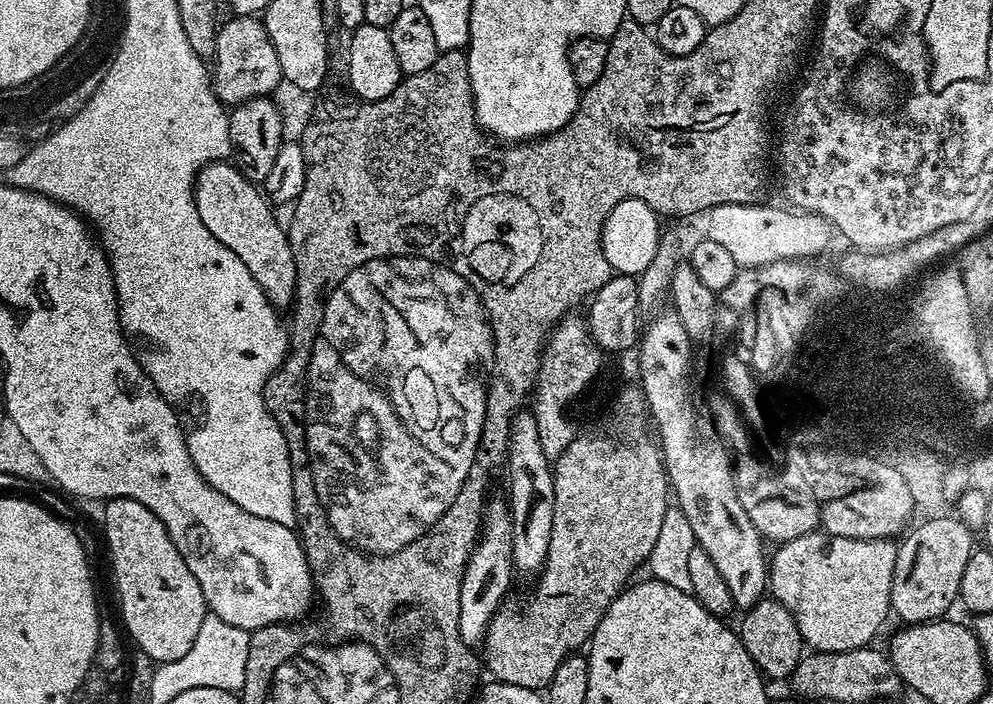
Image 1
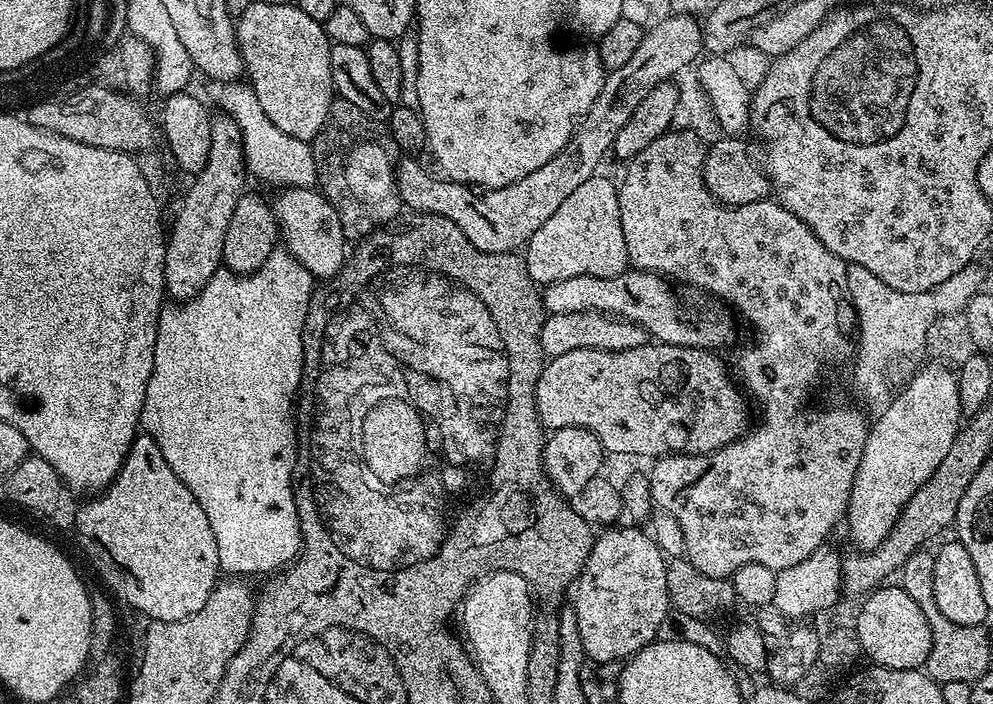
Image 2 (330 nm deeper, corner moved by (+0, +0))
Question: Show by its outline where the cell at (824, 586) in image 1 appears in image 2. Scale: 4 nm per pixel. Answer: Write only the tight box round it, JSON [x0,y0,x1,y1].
[846,362,962,549]

